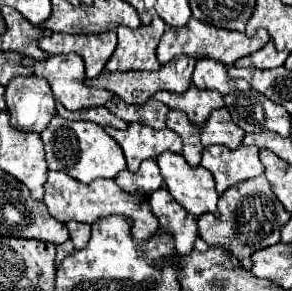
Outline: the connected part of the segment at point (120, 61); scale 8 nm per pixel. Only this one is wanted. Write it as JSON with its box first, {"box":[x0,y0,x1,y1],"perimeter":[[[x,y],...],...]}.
{"box":[106,16,166,72],"perimeter":[[[154,16],[152,24],[140,26],[136,30],[130,30],[126,26],[120,26],[118,32],[118,46],[112,54],[112,58],[106,64],[106,70],[110,72],[128,72],[128,70],[146,70],[154,72],[162,68],[162,64],[156,58],[156,46],[166,30],[166,22],[158,16]]]}

